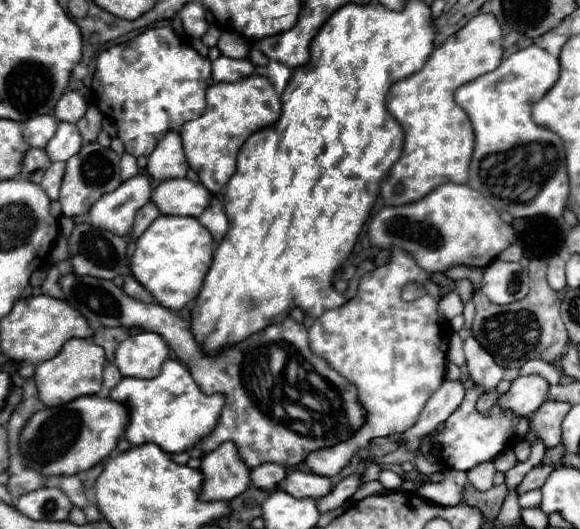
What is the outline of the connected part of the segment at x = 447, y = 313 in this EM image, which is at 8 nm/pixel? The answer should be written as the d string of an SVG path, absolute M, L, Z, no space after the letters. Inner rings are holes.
M456 291L448 293L448 295L442 297L440 303L438 303L438 313L440 313L446 321L452 321L456 315L462 313L462 309L464 309L464 303L460 301L460 297L458 297Z

